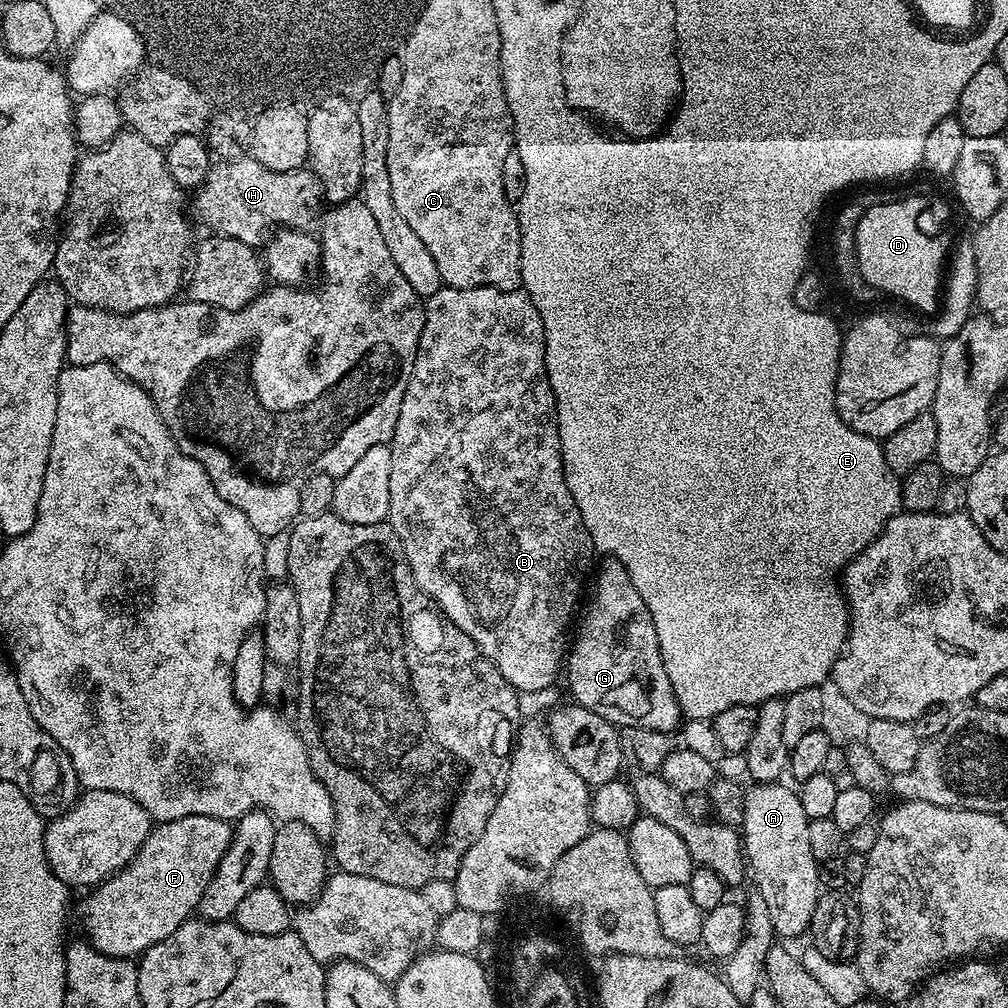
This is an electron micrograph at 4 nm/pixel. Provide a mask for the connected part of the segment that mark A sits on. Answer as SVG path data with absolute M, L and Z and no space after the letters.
M756 782L744 793L744 823L742 825L742 839L744 842L744 855L750 876L756 879L754 888L761 892L767 909L770 910L770 921L777 937L800 936L809 931L814 906L818 902L822 885L820 885L820 872L818 861L814 854L810 854L810 841L808 837L808 815L802 810L802 802L795 791L792 792L784 782Z

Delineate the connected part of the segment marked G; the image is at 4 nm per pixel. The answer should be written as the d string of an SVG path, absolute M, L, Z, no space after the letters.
M611 558L603 562L605 564L601 566L600 573L599 568L595 573L596 589L593 590L592 601L588 604L588 617L579 621L578 631L566 656L566 676L568 672L571 699L586 710L594 710L594 714L606 718L620 728L638 726L646 730L675 733L675 728L682 721L682 713L674 694L674 686L670 686L670 677L666 675L666 666L662 666L662 650L658 650L658 630L654 630L654 618L650 618L650 610L646 610L642 594L638 594L634 582L630 582L626 566Z

